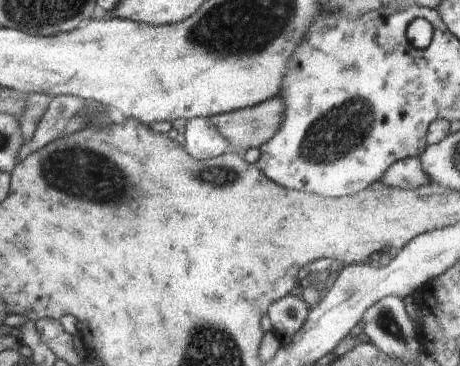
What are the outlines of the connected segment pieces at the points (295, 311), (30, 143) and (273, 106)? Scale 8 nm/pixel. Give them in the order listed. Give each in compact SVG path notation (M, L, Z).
M286 294L269 306L267 315L273 326L272 331L284 346L293 340L294 334L308 319L308 305L300 298Z
M58 95L53 97L32 138L26 140L20 146L16 162L20 162L26 156L30 156L36 150L40 150L49 142L60 137L64 133L64 128L66 128L68 122L70 122L70 118L74 118L76 112L82 108L83 102L77 96Z
M271 98L262 104L213 116L212 124L240 153L248 148L260 148L280 128L284 120L282 98Z

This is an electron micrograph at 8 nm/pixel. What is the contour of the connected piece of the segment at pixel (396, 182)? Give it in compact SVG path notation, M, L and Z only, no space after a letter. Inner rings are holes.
M420 157L397 160L386 169L381 181L387 187L402 190L418 188L431 182L429 174L422 168Z

